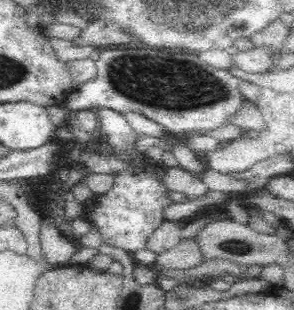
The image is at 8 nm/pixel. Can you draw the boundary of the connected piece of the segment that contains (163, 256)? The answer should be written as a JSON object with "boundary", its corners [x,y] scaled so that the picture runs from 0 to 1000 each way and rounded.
{"boundary":[[[656,761],[656,768],[616,768],[588,800],[537,819],[527,855],[565,868],[622,871],[677,858],[694,835],[670,765]]]}

